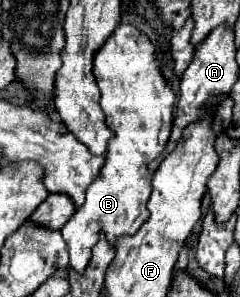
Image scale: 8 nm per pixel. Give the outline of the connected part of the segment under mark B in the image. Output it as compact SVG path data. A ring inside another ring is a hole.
M120 23L114 33L108 37L104 47L94 55L94 77L100 89L100 107L106 115L106 125L114 133L114 137L108 141L108 149L104 153L104 167L100 169L98 177L90 183L86 189L86 201L76 213L70 217L70 221L60 229L64 241L68 243L70 251L70 267L76 271L84 271L84 267L90 261L90 249L98 241L98 233L106 233L108 241L114 245L116 237L120 235L132 235L136 233L142 223L148 219L146 201L152 191L152 173L148 173L148 163L158 159L168 143L170 129L172 129L172 113L174 113L174 91L166 85L156 59L154 59L154 47L148 41L146 35L142 35L136 27Z

